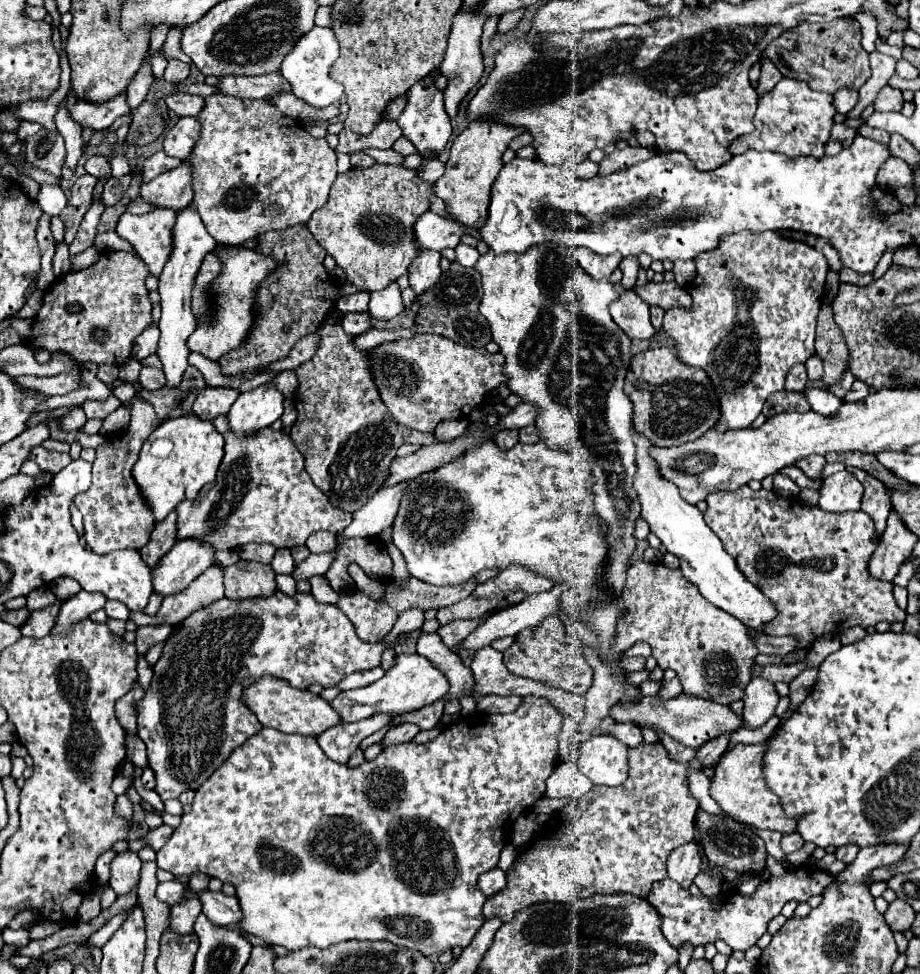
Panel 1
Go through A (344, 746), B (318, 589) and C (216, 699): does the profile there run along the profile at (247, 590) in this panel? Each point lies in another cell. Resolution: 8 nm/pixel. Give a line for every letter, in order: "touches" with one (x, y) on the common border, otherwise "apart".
A: apart
B: apart
C: touches (249, 597)

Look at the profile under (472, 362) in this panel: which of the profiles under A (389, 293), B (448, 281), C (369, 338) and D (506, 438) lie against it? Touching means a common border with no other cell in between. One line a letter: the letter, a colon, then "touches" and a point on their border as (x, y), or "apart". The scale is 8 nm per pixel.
A: apart
B: touches (451, 339)
C: touches (388, 341)
D: apart

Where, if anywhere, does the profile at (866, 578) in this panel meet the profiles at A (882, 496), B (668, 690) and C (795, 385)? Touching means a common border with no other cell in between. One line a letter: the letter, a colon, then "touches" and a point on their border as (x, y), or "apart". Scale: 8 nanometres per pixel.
A: touches (873, 524)
B: apart
C: apart

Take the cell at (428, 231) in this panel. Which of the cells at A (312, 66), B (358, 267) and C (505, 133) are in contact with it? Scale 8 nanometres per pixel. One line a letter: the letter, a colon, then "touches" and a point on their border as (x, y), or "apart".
A: apart
B: touches (412, 228)
C: touches (458, 222)

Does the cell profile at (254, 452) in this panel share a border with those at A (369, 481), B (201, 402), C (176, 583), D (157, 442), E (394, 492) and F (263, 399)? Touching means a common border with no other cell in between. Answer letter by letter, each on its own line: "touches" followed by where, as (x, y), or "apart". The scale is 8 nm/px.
A: touches (312, 479)
B: touches (218, 415)
C: touches (201, 539)
D: touches (216, 471)
E: touches (348, 525)
F: touches (246, 433)

